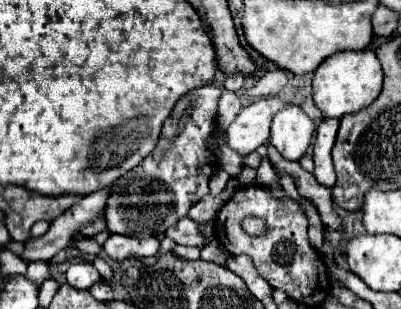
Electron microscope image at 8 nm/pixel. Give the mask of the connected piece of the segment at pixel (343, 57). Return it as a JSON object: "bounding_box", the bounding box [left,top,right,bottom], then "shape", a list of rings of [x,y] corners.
{"bounding_box":[312,50,382,118],"shape":[[[358,50],[358,52],[338,52],[326,58],[312,80],[312,96],[316,106],[328,118],[342,118],[344,114],[352,114],[370,106],[382,90],[382,68],[374,54],[374,50]]]}

